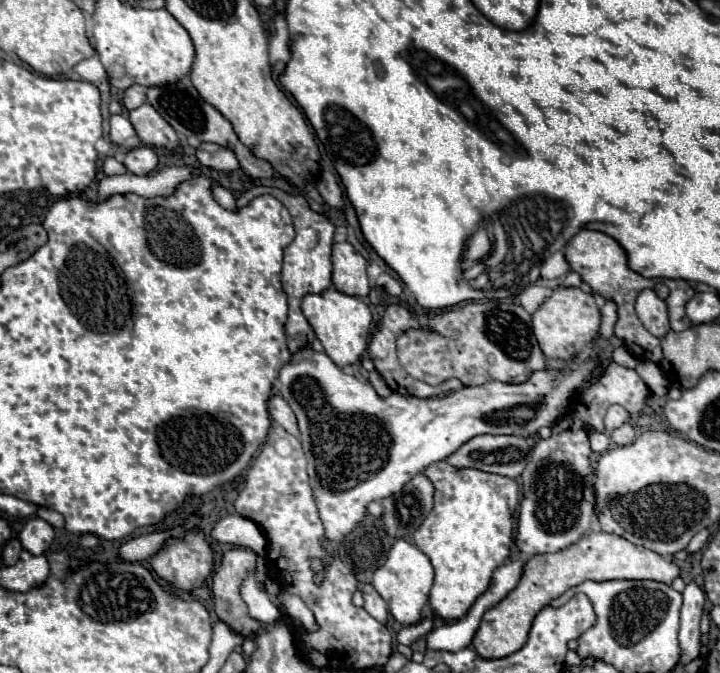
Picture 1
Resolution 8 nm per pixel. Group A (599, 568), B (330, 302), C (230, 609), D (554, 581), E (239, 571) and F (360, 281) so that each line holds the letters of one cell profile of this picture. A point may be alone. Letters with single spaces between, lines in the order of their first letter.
A D
B
C E
F

